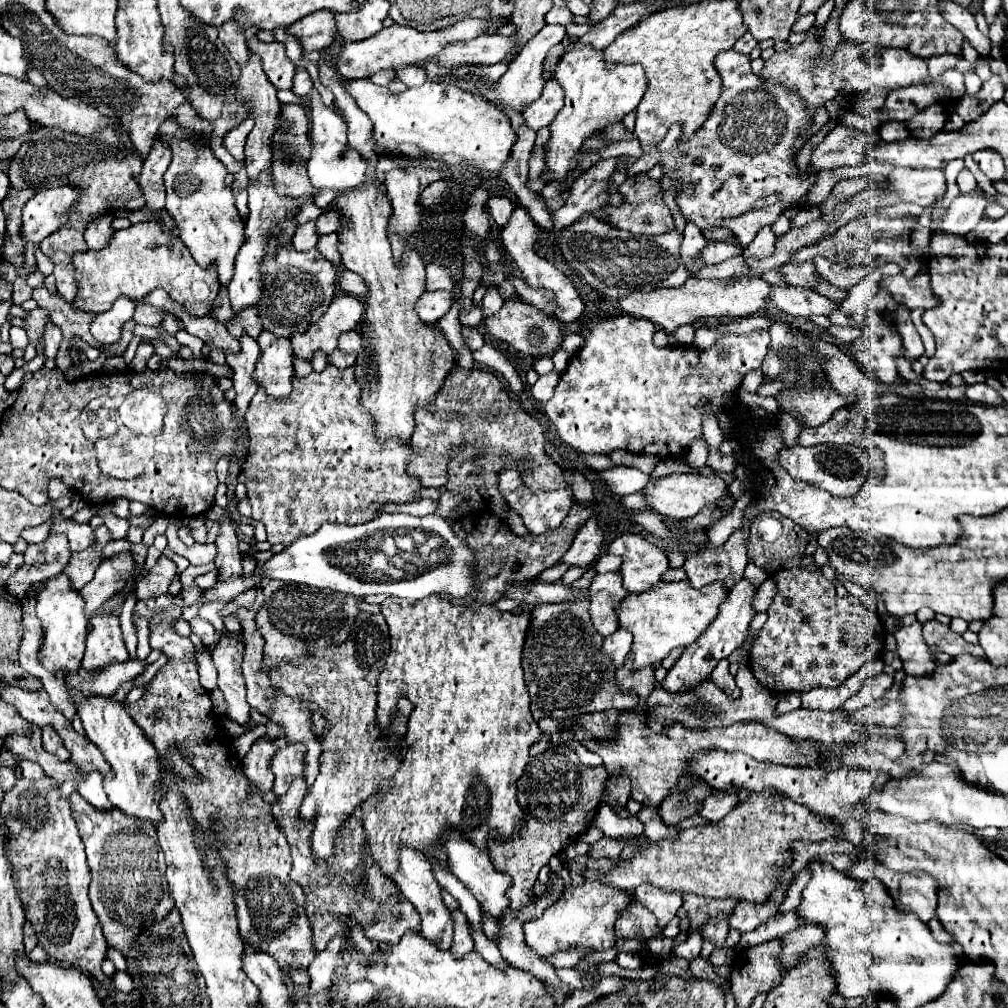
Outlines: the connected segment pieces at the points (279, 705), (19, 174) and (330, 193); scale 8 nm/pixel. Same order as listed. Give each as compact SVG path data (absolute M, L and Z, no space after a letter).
M261 588L257 590L257 596L255 596L255 602L245 608L245 606L239 606L237 602L229 602L221 608L223 614L229 614L229 616L237 616L241 626L243 626L243 644L245 644L245 660L243 660L243 676L245 676L245 682L247 682L247 702L249 706L253 706L255 710L259 710L261 714L265 714L271 722L279 724L283 730L285 730L285 738L295 744L295 742L301 742L305 746L305 754L303 754L303 762L305 762L305 780L307 784L311 786L315 782L315 776L319 774L319 758L323 754L323 748L321 748L321 742L317 738L317 734L313 732L311 728L311 710L309 710L309 704L303 702L299 696L285 696L285 694L279 694L277 688L273 686L273 682L269 680L269 674L265 674L261 662L263 662L263 636L259 634L257 630L257 624L255 624L255 616L257 612L261 610L263 606L263 592Z
M41 126L29 136L29 142L23 142L19 152L13 156L7 176L13 188L41 188L75 184L81 190L77 206L69 210L69 220L65 226L55 230L43 240L43 254L55 264L57 290L65 302L71 302L75 296L75 268L71 266L71 254L77 250L87 250L83 240L83 224L89 214L101 210L141 210L143 194L139 194L139 174L143 160L135 150L129 134L115 132L111 126L95 132L91 136L69 134L57 128Z
M320 189L320 193L315 199L315 204L322 208L325 209L331 202L333 202L338 195L341 195L341 192L339 191L334 191L334 190L323 190Z

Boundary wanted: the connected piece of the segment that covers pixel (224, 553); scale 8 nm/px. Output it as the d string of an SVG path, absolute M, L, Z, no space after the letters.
M233 520L219 522L219 536L215 540L215 544L217 544L215 566L217 566L217 572L219 572L217 580L233 576L233 574L243 574L241 558L239 558L239 552L237 552L239 538L237 538L235 530L237 530L237 522L233 522Z

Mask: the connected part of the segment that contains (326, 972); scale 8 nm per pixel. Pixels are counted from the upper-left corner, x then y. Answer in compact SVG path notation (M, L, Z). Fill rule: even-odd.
M343 936L333 938L329 942L327 950L323 950L323 954L319 954L311 962L311 966L307 968L309 976L311 976L311 994L319 994L323 990L329 990L333 974L343 974L343 966L339 966L341 942L343 942Z

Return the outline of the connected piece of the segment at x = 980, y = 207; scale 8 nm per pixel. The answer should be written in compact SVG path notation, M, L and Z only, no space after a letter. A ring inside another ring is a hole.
M979 188L971 194L960 194L952 201L941 225L931 226L929 240L939 232L966 236L979 224L985 206L987 200Z

